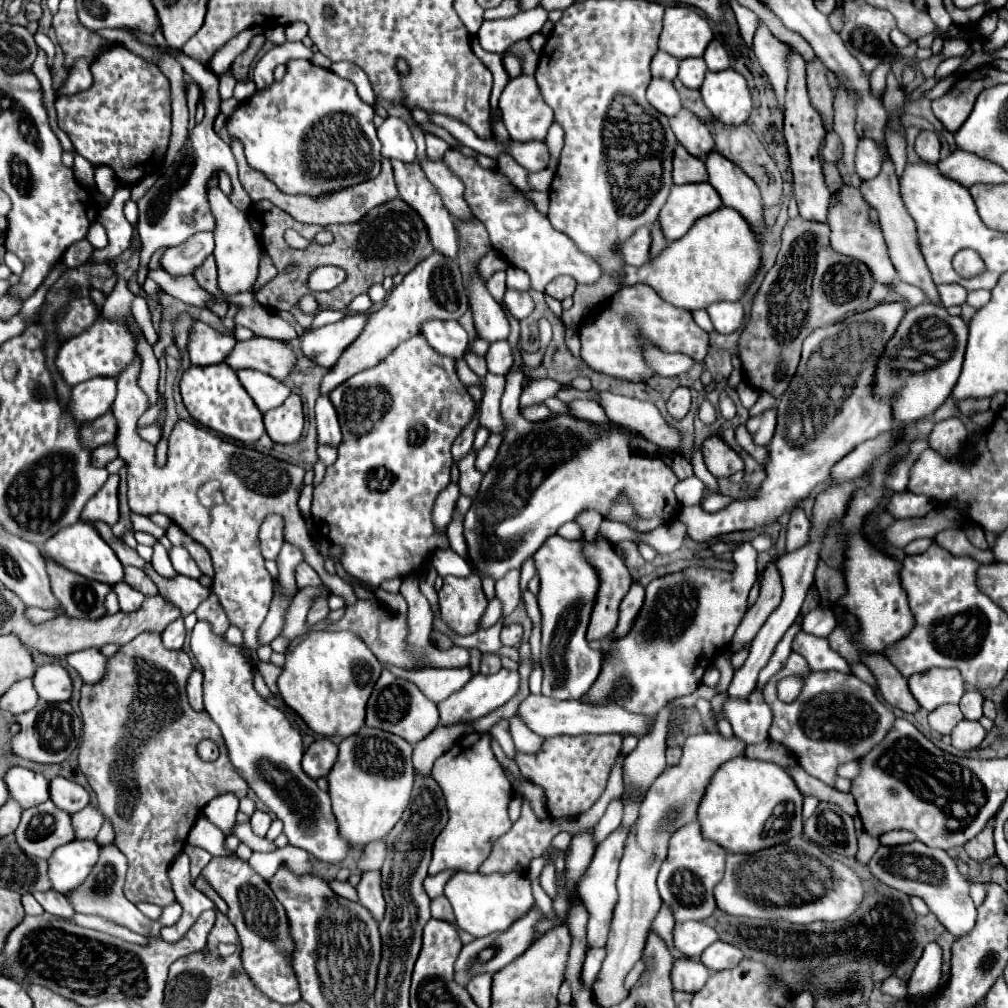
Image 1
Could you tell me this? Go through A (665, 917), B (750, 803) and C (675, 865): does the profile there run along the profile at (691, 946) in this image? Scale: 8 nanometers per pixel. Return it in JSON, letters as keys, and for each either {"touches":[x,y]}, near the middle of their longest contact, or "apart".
{"A":{"touches":[672,940]},"B":"apart","C":{"touches":[689,919]}}

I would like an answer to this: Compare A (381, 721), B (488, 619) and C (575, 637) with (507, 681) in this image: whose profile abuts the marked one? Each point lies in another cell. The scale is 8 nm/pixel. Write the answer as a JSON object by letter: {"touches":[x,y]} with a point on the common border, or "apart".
{"A":{"touches":[438,713]},"B":"apart","C":"apart"}

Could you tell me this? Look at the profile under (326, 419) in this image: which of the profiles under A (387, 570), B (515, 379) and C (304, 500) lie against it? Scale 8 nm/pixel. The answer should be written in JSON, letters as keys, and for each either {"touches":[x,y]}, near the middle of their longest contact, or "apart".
{"A":{"touches":[337,420]},"B":"apart","C":"apart"}

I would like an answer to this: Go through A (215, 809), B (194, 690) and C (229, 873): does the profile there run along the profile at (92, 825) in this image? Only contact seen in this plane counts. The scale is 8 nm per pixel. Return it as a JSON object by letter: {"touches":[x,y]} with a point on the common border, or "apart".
{"A":"apart","B":"apart","C":"apart"}

